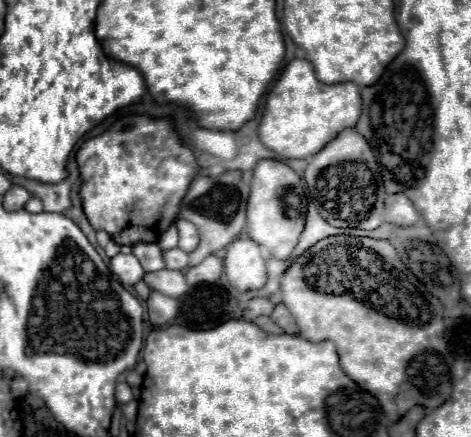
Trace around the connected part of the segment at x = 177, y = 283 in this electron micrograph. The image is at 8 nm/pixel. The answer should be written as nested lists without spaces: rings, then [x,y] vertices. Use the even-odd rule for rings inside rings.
[[[172,269],[152,271],[152,273],[144,275],[144,281],[150,289],[156,289],[156,291],[160,291],[164,295],[172,295],[172,297],[180,297],[188,291],[182,271],[172,271]]]

